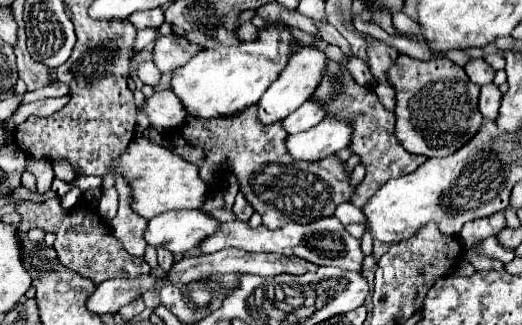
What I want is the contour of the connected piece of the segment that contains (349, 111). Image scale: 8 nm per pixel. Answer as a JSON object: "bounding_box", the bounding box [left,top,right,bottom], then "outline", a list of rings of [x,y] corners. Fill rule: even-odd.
{"bounding_box":[310,59,426,209],"outline":[[[328,59],[326,65],[328,65],[326,77],[322,77],[318,91],[312,93],[310,101],[320,103],[326,109],[326,117],[344,119],[352,125],[350,149],[354,155],[360,157],[360,163],[366,167],[366,175],[364,175],[362,183],[356,187],[354,197],[350,201],[362,209],[366,205],[366,201],[374,195],[374,191],[378,191],[380,185],[384,185],[388,179],[412,173],[426,161],[426,157],[410,155],[406,149],[402,149],[402,145],[398,143],[398,139],[394,135],[394,113],[386,111],[382,107],[374,89],[358,85],[354,81],[354,77],[350,75],[350,71],[342,69],[340,63]]]}

